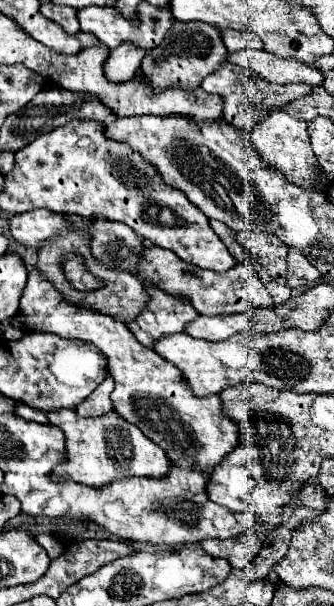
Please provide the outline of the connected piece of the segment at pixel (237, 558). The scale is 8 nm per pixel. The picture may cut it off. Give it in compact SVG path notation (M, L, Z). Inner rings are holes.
M249 530L249 532L239 534L235 538L229 538L229 540L205 538L199 544L207 554L213 554L213 556L219 554L225 560L229 560L235 570L245 568L261 550L261 538L255 530Z

